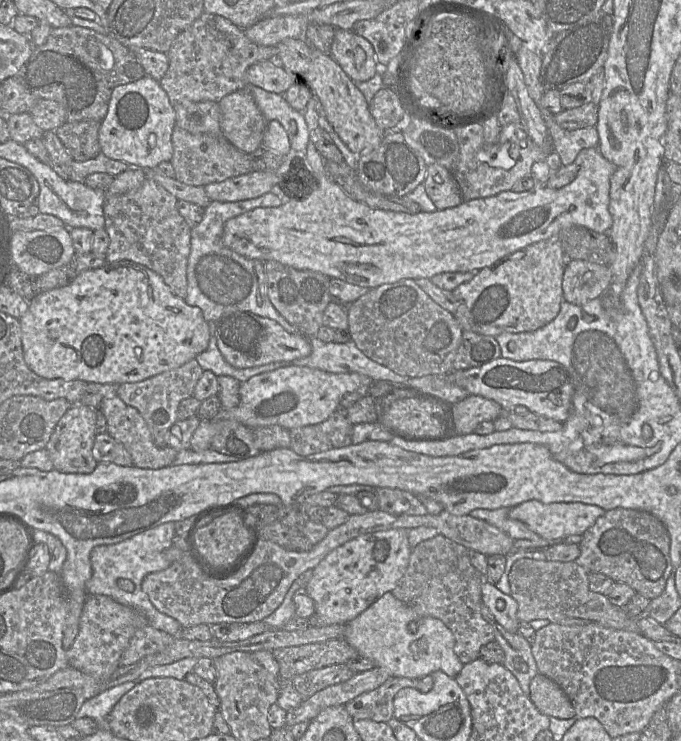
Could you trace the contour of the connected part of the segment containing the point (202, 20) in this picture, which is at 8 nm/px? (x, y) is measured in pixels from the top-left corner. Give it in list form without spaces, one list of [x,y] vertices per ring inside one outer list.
[[[204,12],[176,37],[167,55],[169,67],[159,83],[172,103],[219,102],[224,96],[245,89],[247,69],[255,63],[278,57],[278,48],[257,45],[228,19]]]

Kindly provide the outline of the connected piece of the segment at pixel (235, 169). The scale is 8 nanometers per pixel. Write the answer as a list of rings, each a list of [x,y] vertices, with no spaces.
[[[175,125],[172,132],[171,164],[175,179],[192,186],[206,186],[252,171],[248,154],[232,145],[223,134],[192,134]]]

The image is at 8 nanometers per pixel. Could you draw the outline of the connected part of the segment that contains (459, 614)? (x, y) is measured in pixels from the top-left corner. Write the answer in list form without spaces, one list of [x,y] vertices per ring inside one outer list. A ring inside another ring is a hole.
[[[438,534],[412,548],[407,569],[391,591],[419,617],[440,619],[455,638],[454,652],[463,664],[477,659],[480,649],[495,640],[493,627],[481,614],[481,586],[485,577],[471,564],[468,550]]]

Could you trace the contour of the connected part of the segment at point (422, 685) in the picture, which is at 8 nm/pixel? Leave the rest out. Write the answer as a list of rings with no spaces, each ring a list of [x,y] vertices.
[[[431,674],[421,678],[391,676],[381,686],[355,697],[344,706],[354,720],[369,719],[376,722],[388,722],[394,715],[393,701],[400,689],[413,687],[427,693],[433,685]]]

